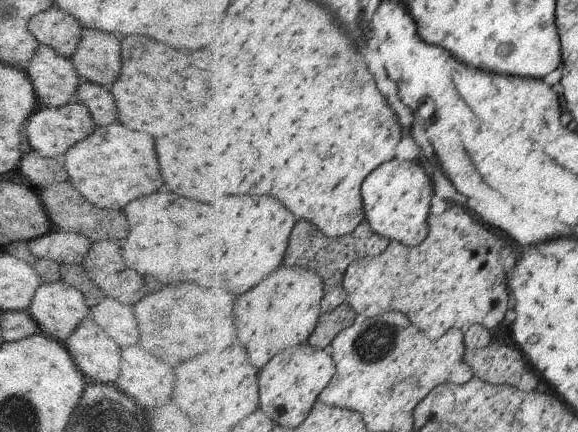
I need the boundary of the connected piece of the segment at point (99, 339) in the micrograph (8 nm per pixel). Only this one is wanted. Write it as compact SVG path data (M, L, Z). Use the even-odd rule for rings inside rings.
M91 316L63 342L87 381L109 385L121 374L121 348Z

